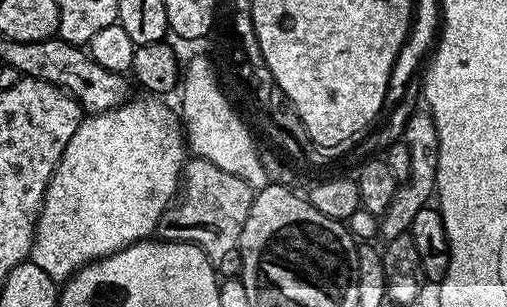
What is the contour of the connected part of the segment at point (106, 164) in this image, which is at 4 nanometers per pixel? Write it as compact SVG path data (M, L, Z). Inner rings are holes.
M130 98L116 108L85 115L78 130L74 130L74 138L66 142L66 150L44 191L30 253L30 263L42 266L52 280L69 280L85 264L149 239L162 214L173 203L186 163L185 129L181 117L172 113L163 99L144 99L148 100Z

